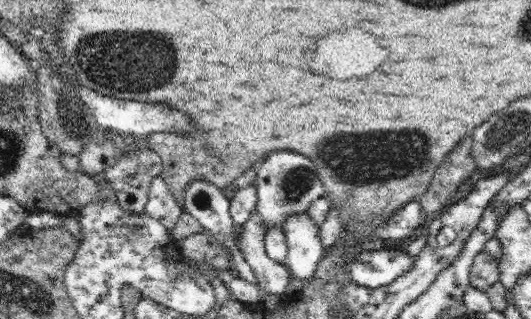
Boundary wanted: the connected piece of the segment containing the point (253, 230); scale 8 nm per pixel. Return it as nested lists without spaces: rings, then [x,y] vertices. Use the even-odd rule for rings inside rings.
[[[253,209],[251,216],[238,228],[237,244],[247,265],[255,273],[255,279],[267,295],[284,295],[289,284],[289,272],[285,264],[279,264],[267,255],[264,248],[266,230],[263,219],[259,217],[257,209]]]

